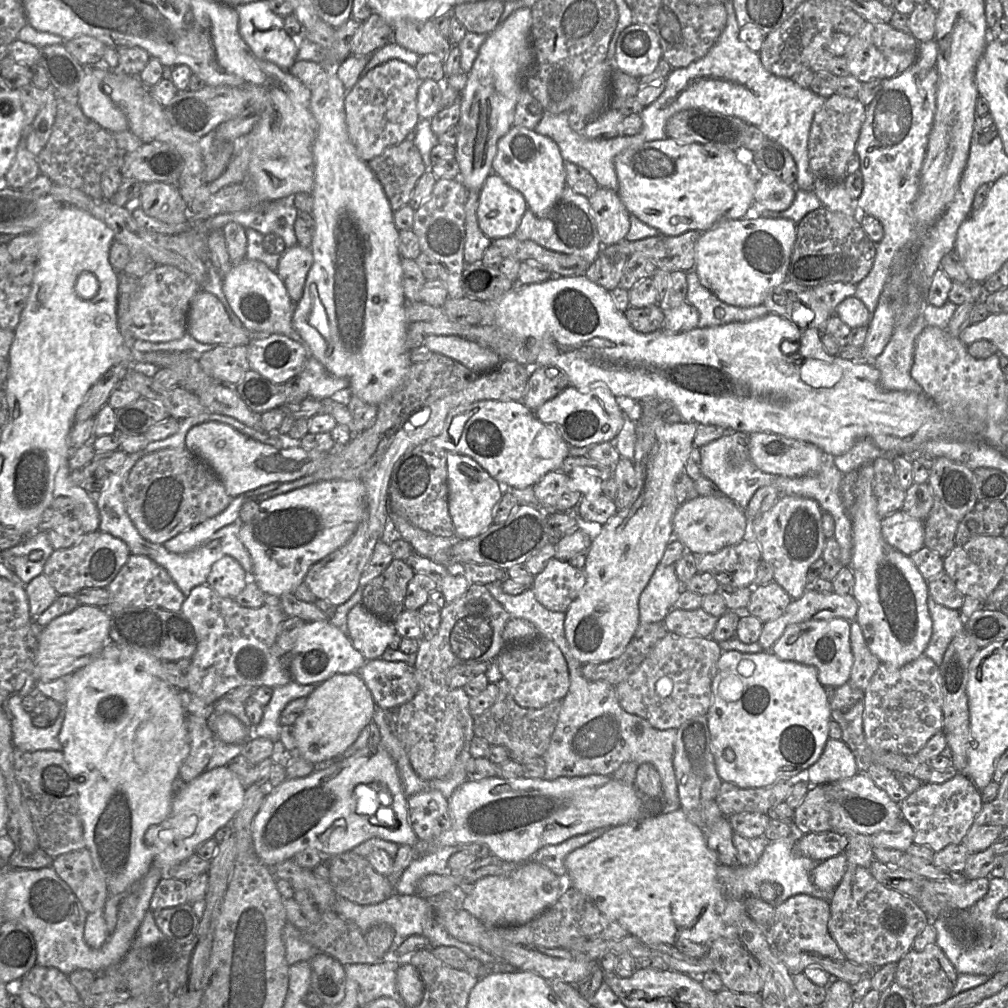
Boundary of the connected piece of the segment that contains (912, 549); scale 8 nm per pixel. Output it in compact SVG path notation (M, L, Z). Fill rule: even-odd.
M902 510L884 517L881 529L885 541L906 556L911 556L924 547L924 522Z

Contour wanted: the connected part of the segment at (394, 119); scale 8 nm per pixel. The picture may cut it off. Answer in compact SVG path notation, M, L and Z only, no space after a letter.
M391 59L359 78L344 100L348 135L358 156L365 162L381 155L386 149L406 140L420 117L417 112L417 94L420 82L415 68Z

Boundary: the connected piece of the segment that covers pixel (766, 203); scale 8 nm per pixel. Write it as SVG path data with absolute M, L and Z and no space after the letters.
M761 175L756 182L754 203L765 210L781 212L793 203L796 189L774 175Z

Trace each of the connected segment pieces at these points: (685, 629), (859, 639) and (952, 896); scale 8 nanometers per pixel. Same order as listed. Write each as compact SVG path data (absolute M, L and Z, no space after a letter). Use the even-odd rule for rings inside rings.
M673 608L663 620L668 632L685 637L711 638L718 618L699 608L681 610Z
M856 619L851 622L850 643L853 665L849 682L865 691L881 662L867 646L861 627Z
M989 877L969 879L963 884L949 881L933 881L934 890L954 908L969 909L982 899L989 889Z

